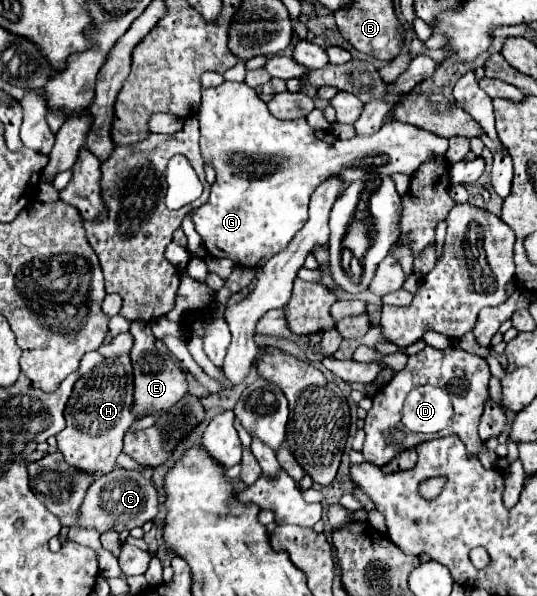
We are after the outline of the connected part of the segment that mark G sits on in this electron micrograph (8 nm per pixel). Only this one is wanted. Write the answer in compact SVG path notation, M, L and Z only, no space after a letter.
M224 82L218 88L202 88L198 120L202 134L200 152L204 162L216 170L216 180L212 184L210 200L192 212L192 222L212 256L226 256L234 264L242 264L246 268L262 268L272 256L290 244L290 240L308 220L310 196L320 182L340 176L344 180L344 190L348 184L362 178L366 170L388 176L396 172L412 176L428 156L442 156L448 150L446 138L398 120L384 122L382 128L370 136L354 136L350 140L340 140L330 130L314 130L308 126L306 118L278 120L268 112L258 94L244 82Z

